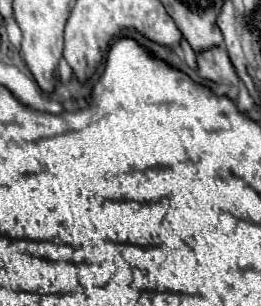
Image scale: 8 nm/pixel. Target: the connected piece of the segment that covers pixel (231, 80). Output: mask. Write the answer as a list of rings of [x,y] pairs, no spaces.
[[[219,46],[219,48],[207,50],[203,54],[197,54],[197,64],[199,64],[199,74],[205,80],[229,86],[227,98],[231,98],[233,102],[237,100],[237,96],[239,96],[239,78],[233,70],[233,64],[231,64],[225,48]]]

